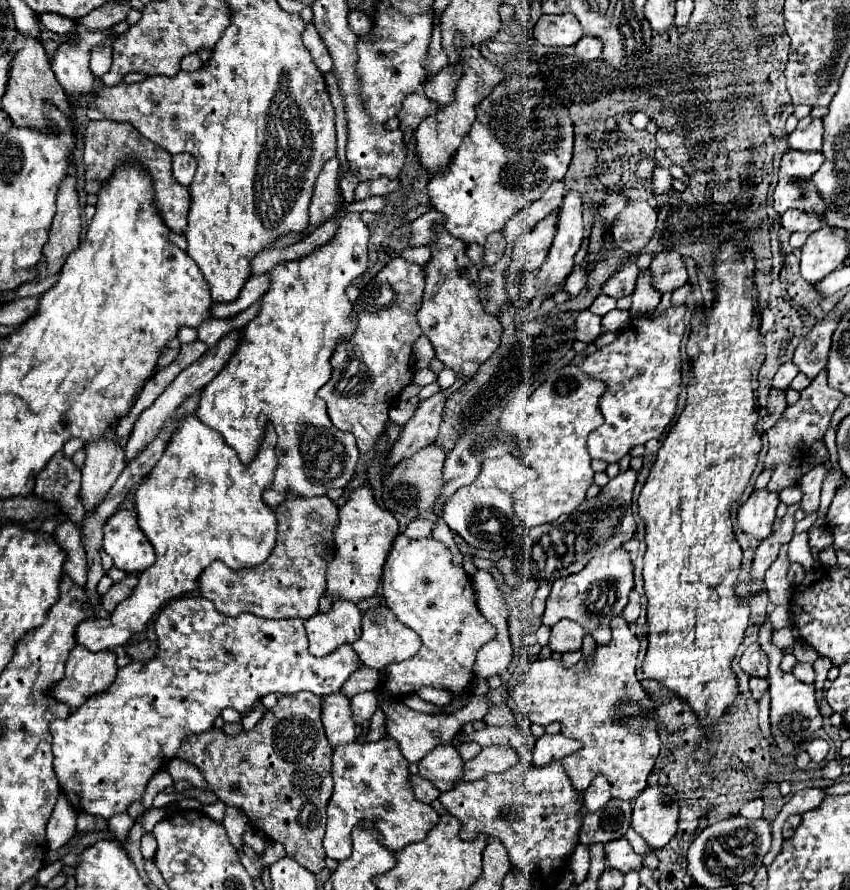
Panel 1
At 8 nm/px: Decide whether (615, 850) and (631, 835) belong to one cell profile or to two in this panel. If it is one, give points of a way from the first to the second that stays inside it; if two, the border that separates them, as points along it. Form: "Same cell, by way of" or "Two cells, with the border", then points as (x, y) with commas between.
Two cells, with the border (625, 837), (631, 844), (634, 852), (642, 856)

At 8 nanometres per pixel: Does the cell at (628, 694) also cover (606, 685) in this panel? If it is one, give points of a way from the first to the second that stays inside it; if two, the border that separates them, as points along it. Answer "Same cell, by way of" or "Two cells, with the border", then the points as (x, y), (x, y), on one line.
Same cell, by way of (617, 691)

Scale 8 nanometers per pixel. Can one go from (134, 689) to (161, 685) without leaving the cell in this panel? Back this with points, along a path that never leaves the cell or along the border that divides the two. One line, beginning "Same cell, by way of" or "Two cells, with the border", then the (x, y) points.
Same cell, by way of (148, 687)

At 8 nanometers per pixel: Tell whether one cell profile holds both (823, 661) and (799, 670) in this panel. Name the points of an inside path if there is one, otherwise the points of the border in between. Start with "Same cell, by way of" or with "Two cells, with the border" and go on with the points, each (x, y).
Two cells, with the border (812, 663), (816, 674), (816, 682), (814, 685)

